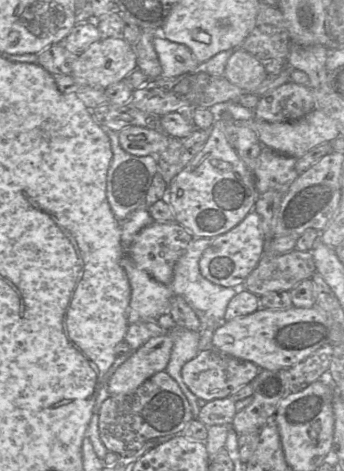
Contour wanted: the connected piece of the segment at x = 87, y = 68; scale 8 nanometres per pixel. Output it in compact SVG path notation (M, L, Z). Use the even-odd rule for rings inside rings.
M110 37L79 53L72 75L93 88L106 89L124 80L135 69L137 57L131 44L122 37Z

